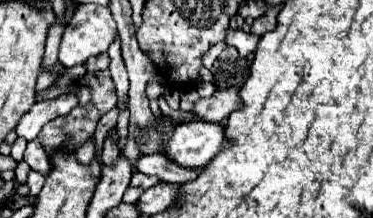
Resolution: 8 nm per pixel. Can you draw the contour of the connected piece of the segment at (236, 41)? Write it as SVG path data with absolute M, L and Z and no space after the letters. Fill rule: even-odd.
M232 28L228 30L228 36L226 36L226 44L238 48L240 56L248 56L250 52L254 52L258 46L258 40L260 38L254 34L246 34L242 30L232 30Z

